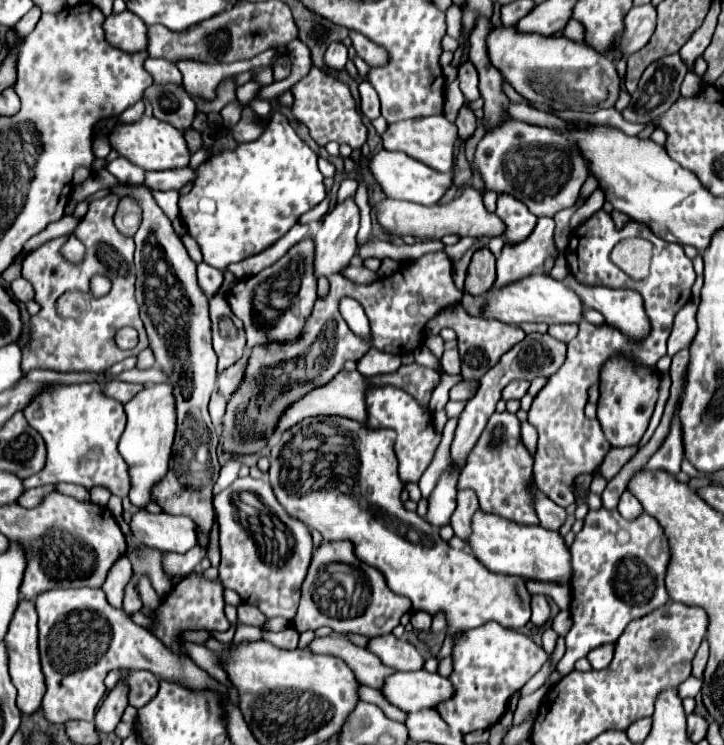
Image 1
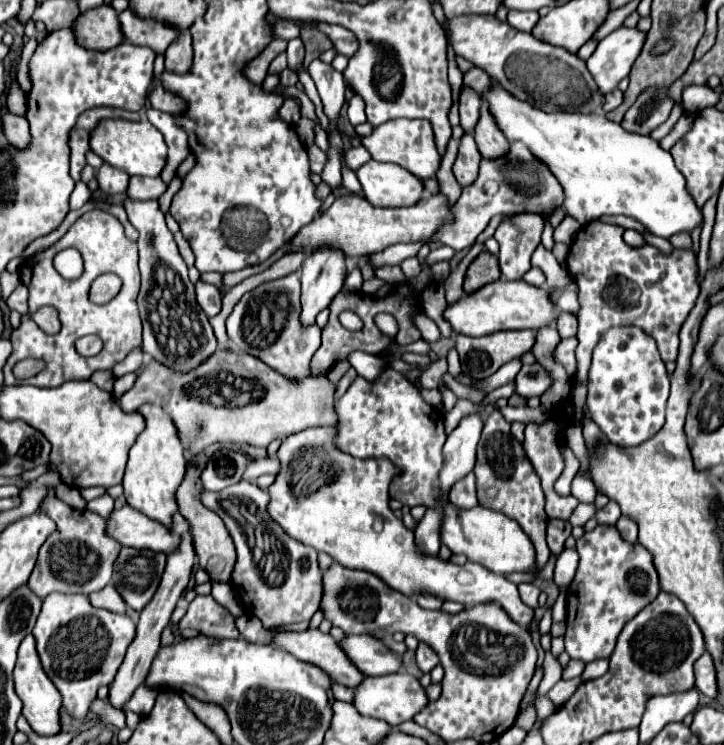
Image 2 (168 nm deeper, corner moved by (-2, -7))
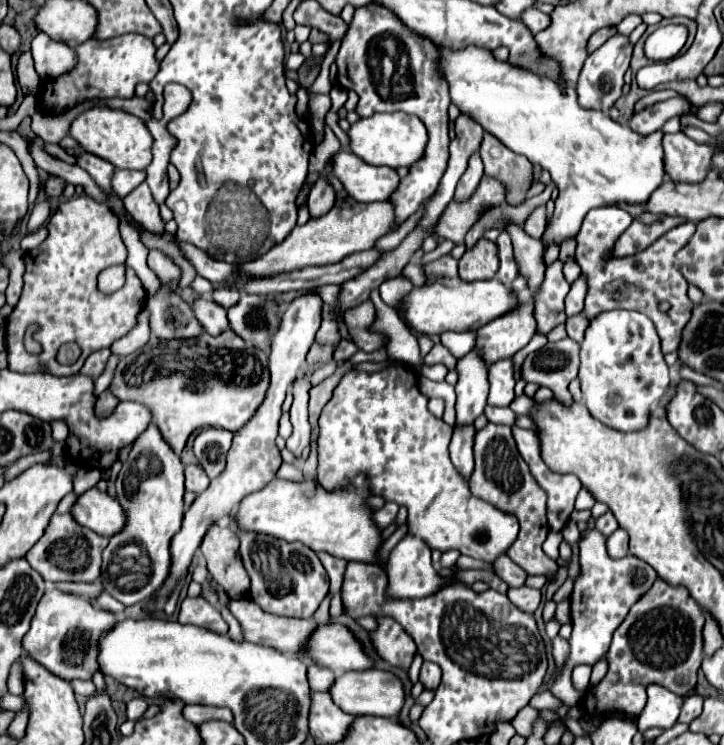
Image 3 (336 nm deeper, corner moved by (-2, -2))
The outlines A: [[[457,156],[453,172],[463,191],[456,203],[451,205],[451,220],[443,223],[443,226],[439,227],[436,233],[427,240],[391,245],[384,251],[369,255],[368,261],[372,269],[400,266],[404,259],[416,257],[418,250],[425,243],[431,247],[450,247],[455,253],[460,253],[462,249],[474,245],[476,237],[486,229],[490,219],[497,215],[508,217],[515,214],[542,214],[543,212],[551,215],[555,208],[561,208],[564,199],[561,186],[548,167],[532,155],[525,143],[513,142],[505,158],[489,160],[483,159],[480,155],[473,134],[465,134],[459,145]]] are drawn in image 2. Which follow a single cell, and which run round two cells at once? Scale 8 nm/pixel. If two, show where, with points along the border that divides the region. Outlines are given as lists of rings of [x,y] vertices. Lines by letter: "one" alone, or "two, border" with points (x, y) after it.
A: two, border (482, 158), (479, 162), (477, 177), (470, 185), (463, 188)

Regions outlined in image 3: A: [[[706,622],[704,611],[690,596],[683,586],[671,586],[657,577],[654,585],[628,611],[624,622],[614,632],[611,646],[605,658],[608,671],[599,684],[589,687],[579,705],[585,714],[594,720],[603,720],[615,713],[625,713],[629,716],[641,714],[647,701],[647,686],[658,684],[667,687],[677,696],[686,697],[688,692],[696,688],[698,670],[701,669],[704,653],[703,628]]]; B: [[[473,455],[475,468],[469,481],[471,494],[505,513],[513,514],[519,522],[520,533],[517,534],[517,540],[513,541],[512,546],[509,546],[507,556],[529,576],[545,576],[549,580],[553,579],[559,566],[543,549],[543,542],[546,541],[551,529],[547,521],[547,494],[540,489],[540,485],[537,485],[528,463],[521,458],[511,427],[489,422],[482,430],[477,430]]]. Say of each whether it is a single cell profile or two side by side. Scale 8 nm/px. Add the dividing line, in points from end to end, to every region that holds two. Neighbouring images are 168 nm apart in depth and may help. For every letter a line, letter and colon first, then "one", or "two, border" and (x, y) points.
A: one
B: one

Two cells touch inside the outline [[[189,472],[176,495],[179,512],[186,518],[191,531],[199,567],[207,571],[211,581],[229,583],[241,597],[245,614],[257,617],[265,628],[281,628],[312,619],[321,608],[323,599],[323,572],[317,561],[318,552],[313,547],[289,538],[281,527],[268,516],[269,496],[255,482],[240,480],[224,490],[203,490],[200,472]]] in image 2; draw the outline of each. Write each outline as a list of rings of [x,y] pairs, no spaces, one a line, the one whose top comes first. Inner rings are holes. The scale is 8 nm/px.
[[[192,472],[185,475],[181,487],[178,488],[176,498],[179,512],[186,518],[189,524],[188,528],[192,534],[196,556],[200,563],[199,567],[207,571],[211,581],[231,584],[232,572],[234,572],[237,561],[235,545],[222,519],[200,502],[203,484],[200,480],[200,472],[194,473],[195,475],[192,475]]]
[[[240,480],[224,490],[203,490],[200,502],[214,511],[232,536],[237,561],[231,585],[241,597],[245,614],[257,617],[265,628],[281,628],[312,619],[321,608],[323,572],[313,547],[289,538],[268,516],[269,496],[255,482]]]

